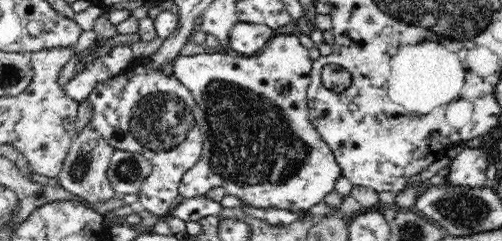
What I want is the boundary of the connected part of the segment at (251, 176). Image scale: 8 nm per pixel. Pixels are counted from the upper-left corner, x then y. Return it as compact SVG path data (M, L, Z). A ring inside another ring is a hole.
M292 34L272 37L261 51L249 57L219 50L192 56L180 55L174 62L173 74L190 90L200 110L206 112L206 118L198 118L204 142L202 154L182 177L180 196L194 198L216 186L223 186L226 194L246 201L248 206L272 207L293 213L307 212L322 202L343 174L334 153L309 117L307 90L312 66L309 50Z

